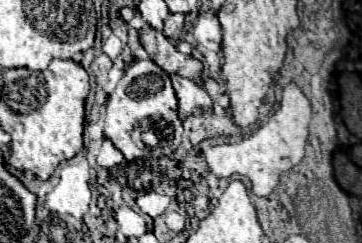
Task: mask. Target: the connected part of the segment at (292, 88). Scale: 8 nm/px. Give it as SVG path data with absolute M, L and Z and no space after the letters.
M288 83L282 91L280 109L270 117L268 123L264 123L258 131L244 137L236 143L224 143L214 145L206 151L206 161L210 171L216 177L230 177L230 175L244 175L252 181L252 191L260 197L266 197L272 193L272 189L278 185L280 175L296 167L306 149L308 141L308 123L310 123L310 101L304 97L300 87L296 83Z

